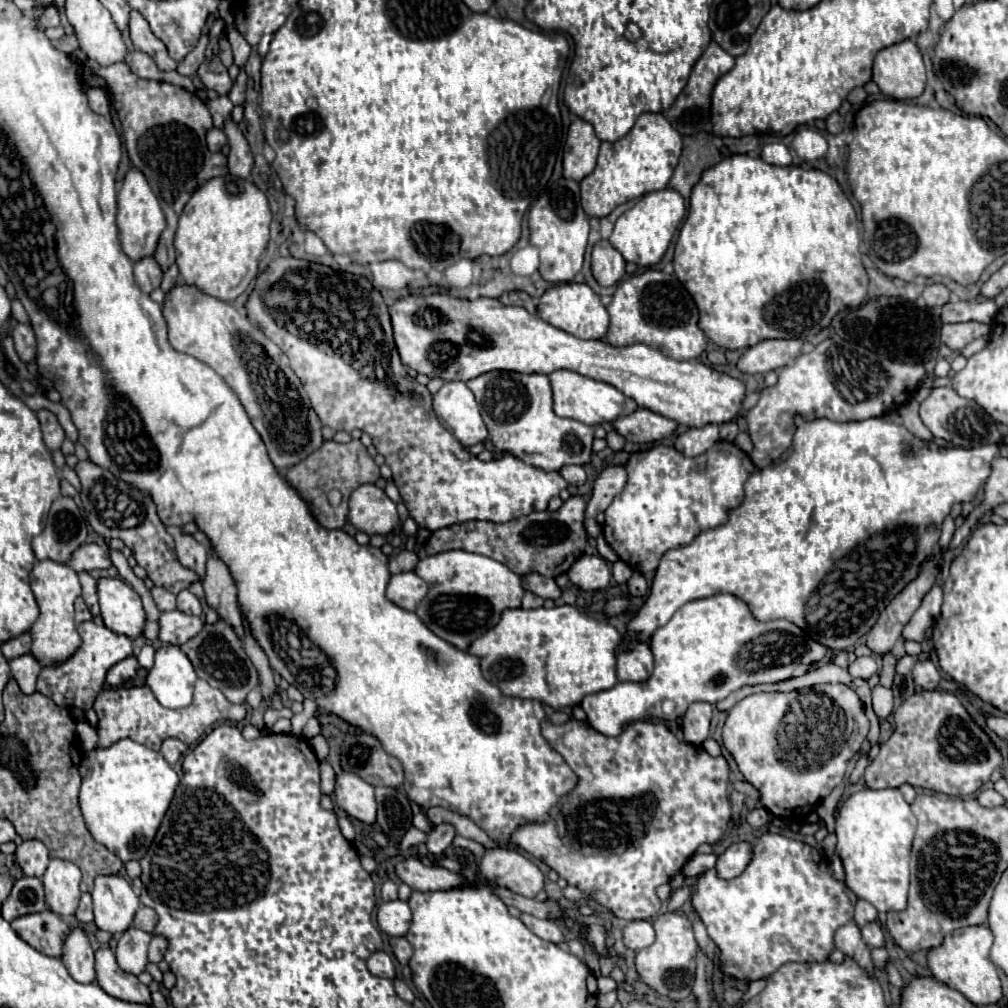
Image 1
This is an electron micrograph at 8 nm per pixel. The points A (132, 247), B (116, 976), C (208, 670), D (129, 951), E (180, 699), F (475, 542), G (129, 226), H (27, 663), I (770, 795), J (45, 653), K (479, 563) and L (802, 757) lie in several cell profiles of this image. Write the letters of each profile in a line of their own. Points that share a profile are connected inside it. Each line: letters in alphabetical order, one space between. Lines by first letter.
A G
B
C
D
E
F
H
I L
J
K

